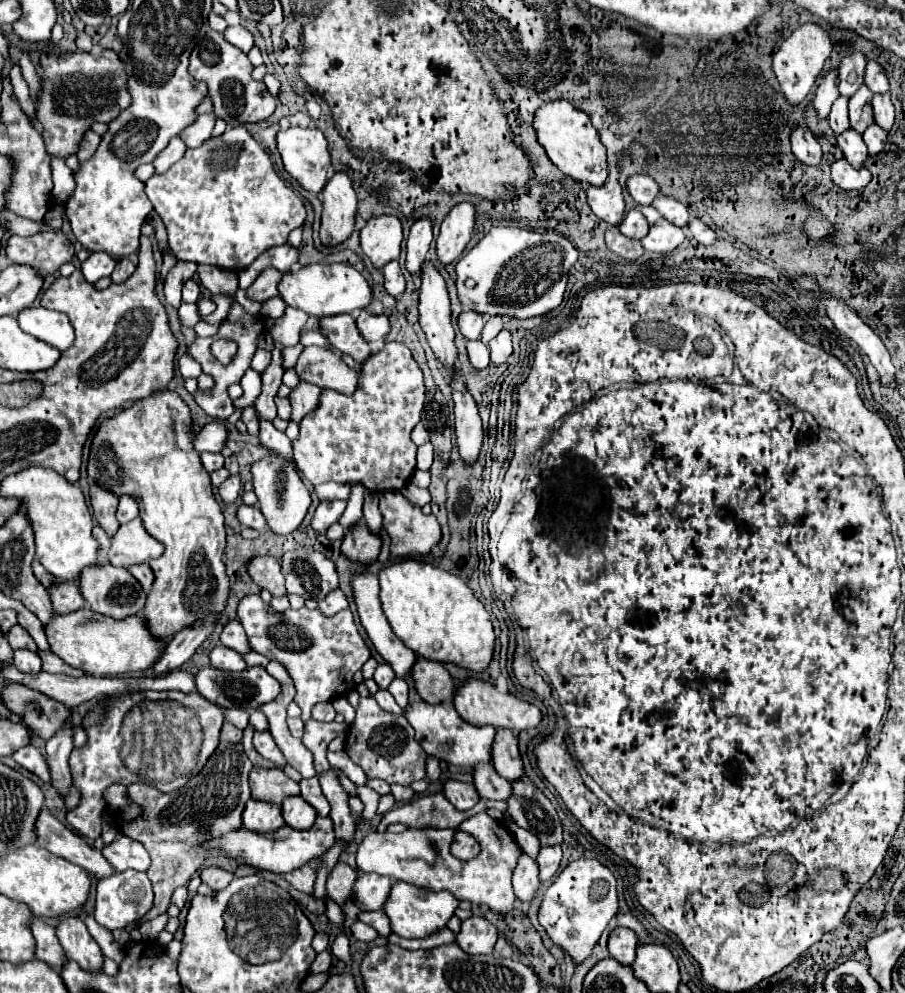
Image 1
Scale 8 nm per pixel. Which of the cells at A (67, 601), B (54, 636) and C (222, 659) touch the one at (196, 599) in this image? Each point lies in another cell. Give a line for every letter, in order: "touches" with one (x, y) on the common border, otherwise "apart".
A: apart
B: touches (149, 629)
C: apart

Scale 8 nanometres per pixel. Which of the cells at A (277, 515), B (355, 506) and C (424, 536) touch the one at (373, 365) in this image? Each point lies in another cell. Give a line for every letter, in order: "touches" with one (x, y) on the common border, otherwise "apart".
A: touches (300, 473)
B: touches (359, 484)
C: touches (390, 489)

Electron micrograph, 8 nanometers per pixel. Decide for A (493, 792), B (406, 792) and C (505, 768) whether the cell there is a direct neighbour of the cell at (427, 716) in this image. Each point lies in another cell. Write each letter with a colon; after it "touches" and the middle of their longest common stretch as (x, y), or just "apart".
A: touches (480, 762)
B: apart
C: touches (492, 745)

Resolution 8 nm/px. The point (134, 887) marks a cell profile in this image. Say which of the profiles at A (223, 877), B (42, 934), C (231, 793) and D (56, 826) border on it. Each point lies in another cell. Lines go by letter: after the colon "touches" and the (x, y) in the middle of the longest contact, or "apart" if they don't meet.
A: apart
B: apart
C: touches (152, 892)
D: touches (106, 877)

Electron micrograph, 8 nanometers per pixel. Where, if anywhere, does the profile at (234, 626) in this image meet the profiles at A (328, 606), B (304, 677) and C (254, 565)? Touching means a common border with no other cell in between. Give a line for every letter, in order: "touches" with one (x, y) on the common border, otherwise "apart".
A: apart
B: touches (244, 632)
C: apart

